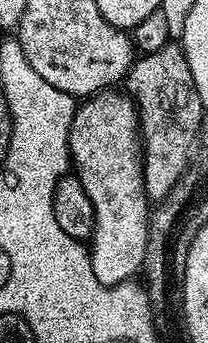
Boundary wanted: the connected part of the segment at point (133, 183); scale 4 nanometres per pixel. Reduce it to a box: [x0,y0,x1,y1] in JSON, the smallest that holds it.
[73,90,149,288]

